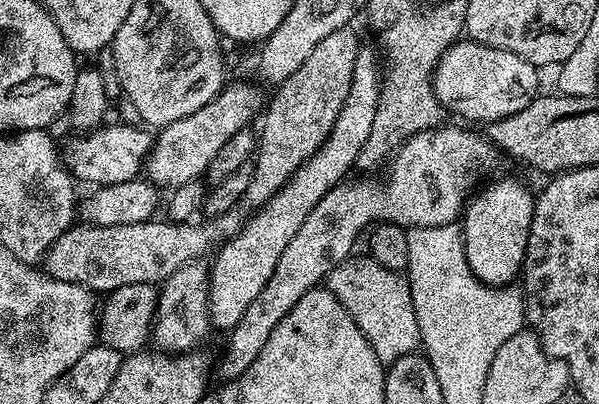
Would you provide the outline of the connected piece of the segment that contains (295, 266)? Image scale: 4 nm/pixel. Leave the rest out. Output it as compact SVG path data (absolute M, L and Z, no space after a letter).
M446 126L421 131L404 141L389 160L383 179L358 177L362 179L355 183L343 181L316 201L316 209L308 213L296 237L292 237L284 253L280 253L280 261L276 261L268 285L260 289L260 297L254 298L252 305L244 309L244 317L229 328L226 356L216 363L219 380L229 381L246 372L248 365L260 357L260 349L264 349L268 337L272 337L272 329L280 325L280 317L284 317L304 293L319 286L338 263L351 258L353 251L350 250L358 234L362 230L365 232L375 221L394 223L407 229L459 222L468 196L479 186L478 178L497 169L500 151L485 134Z

